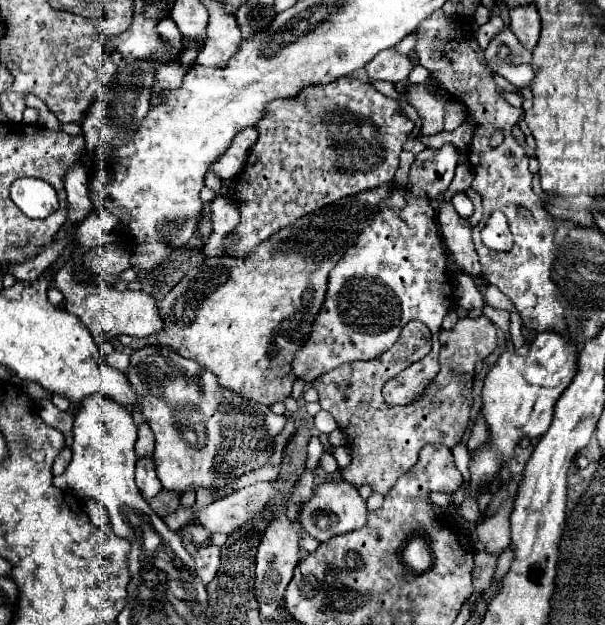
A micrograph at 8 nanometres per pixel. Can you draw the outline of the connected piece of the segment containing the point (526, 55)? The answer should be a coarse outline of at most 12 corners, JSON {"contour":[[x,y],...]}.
{"contour":[[504,27],[486,47],[488,65],[516,87],[534,77],[530,51]]}

